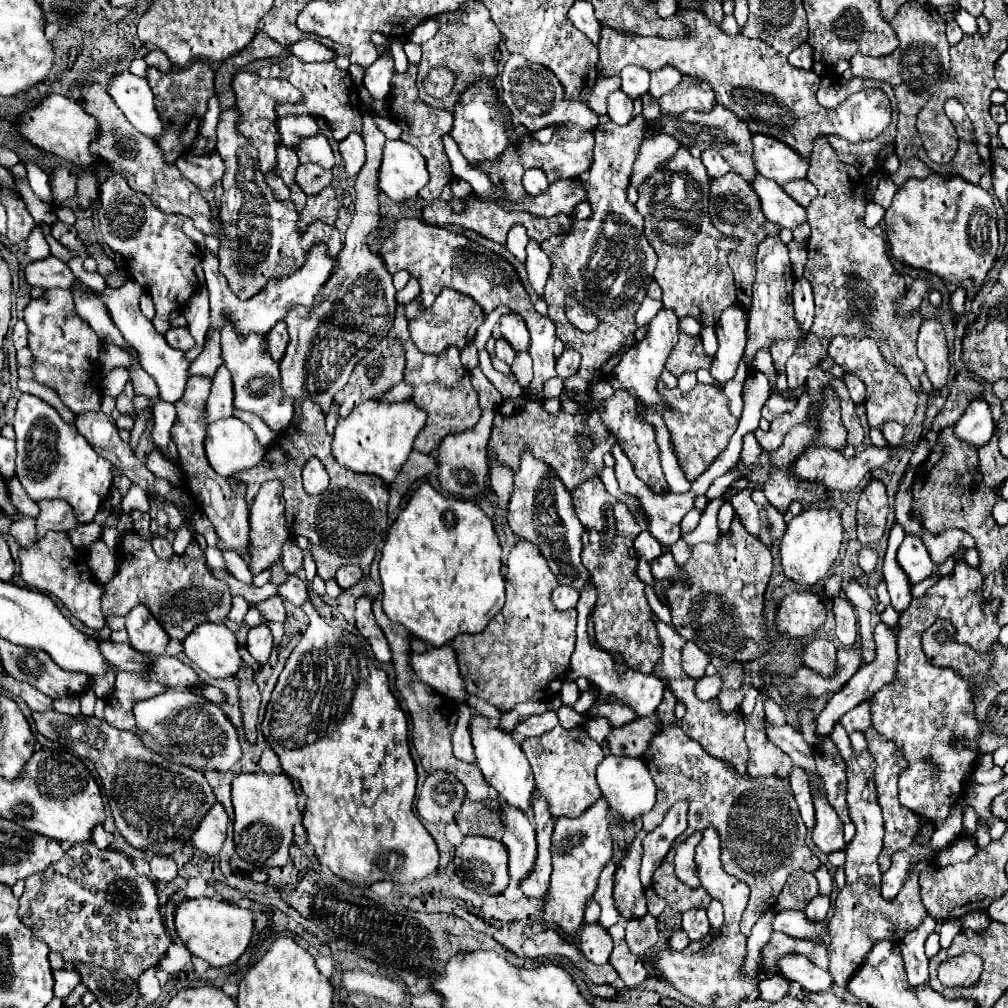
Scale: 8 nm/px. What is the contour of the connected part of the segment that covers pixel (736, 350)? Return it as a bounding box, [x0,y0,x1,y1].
[710,301,748,385]

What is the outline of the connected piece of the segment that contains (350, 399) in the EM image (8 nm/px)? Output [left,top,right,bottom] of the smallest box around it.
[340,337,406,417]

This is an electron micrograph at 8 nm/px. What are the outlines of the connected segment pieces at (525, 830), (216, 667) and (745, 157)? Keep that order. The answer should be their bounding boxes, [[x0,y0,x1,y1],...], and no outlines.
[[502,805,538,885],[182,623,242,679],[662,105,758,181]]

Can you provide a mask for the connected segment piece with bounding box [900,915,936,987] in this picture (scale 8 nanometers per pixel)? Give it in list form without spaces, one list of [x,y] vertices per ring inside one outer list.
[[[928,915],[928,919],[918,929],[906,933],[906,937],[902,939],[902,959],[908,971],[908,981],[914,987],[928,981],[928,957],[924,955],[924,941],[935,927],[936,921],[932,919],[932,915]]]

